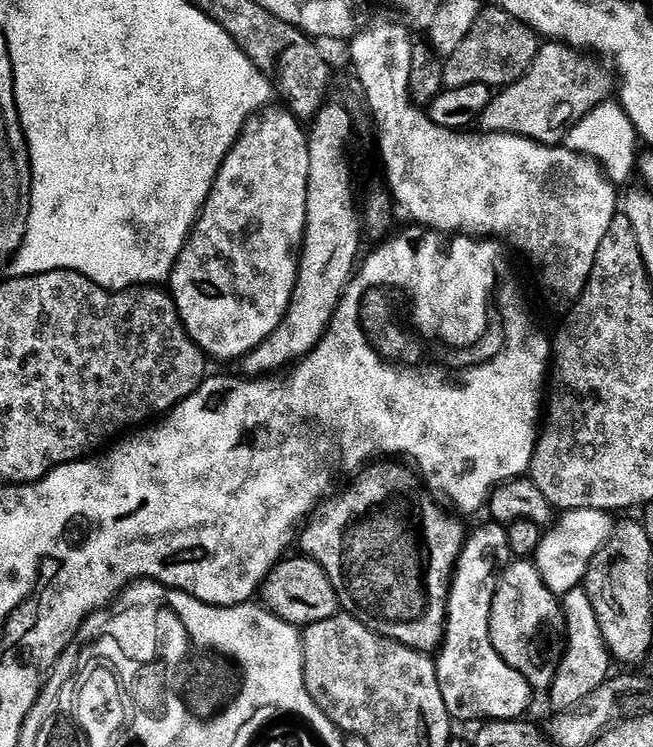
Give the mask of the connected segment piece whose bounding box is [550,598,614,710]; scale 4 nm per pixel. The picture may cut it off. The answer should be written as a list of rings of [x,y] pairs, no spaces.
[[[587,599],[567,601],[566,608],[568,651],[564,654],[564,661],[550,689],[552,704],[556,708],[564,708],[560,710],[572,710],[591,701],[594,690],[598,690],[600,685],[609,679],[608,667],[613,667],[614,664],[600,635],[600,623],[597,622],[594,610],[590,607]]]

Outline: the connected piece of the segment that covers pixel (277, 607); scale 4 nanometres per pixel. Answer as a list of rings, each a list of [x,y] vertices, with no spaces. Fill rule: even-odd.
[[[293,555],[285,558],[272,569],[262,585],[263,603],[283,620],[297,626],[317,624],[341,611],[341,593],[336,591],[334,582],[328,577],[323,564],[314,558]]]

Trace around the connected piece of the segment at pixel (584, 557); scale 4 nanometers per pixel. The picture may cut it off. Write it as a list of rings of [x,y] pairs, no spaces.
[[[602,510],[567,511],[562,527],[558,526],[543,533],[540,548],[536,551],[534,563],[539,568],[548,588],[557,594],[572,592],[585,583],[588,567],[596,556],[608,545],[614,531],[613,517]]]

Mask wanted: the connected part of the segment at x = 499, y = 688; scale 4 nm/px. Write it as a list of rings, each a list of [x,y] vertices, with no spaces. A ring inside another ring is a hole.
[[[456,594],[449,595],[448,607],[452,609],[448,614],[448,622],[444,629],[444,643],[438,649],[438,655],[435,657],[436,673],[438,674],[438,686],[442,690],[442,702],[446,702],[446,710],[453,721],[460,720],[480,720],[479,722],[491,722],[493,720],[519,720],[525,714],[524,711],[532,704],[534,690],[494,650],[494,642],[488,633],[487,623],[483,619],[475,620],[472,616],[459,616],[456,613],[456,607],[460,600]]]

